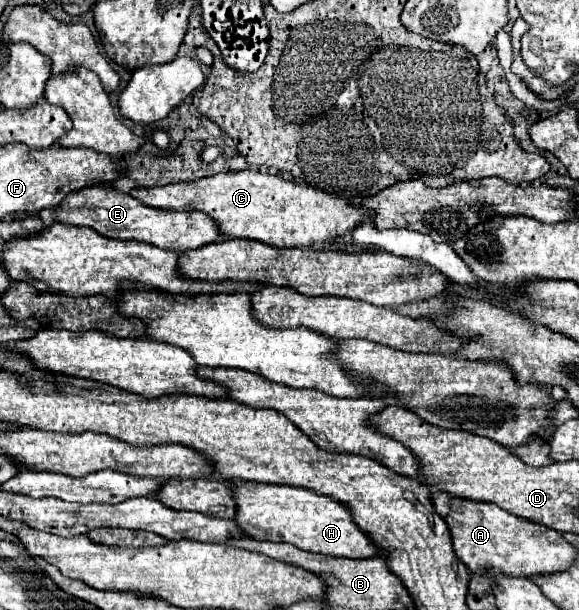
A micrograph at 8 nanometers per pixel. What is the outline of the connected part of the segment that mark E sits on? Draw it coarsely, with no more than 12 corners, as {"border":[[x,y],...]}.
{"border":[[100,186],[72,192],[54,218],[116,240],[186,252],[214,244],[214,218],[152,208]]}

